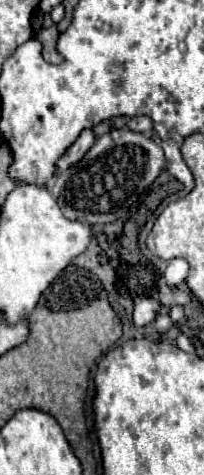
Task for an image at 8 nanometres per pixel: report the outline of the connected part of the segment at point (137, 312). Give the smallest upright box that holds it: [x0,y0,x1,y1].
[132,296,160,327]

